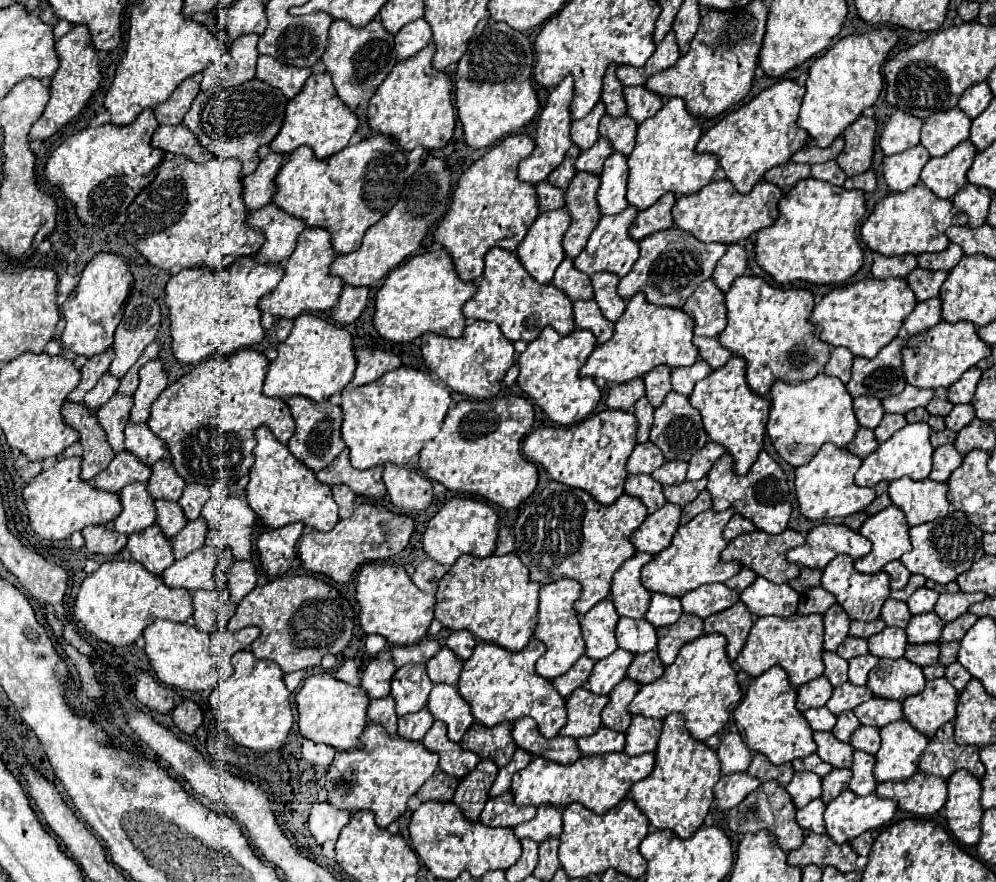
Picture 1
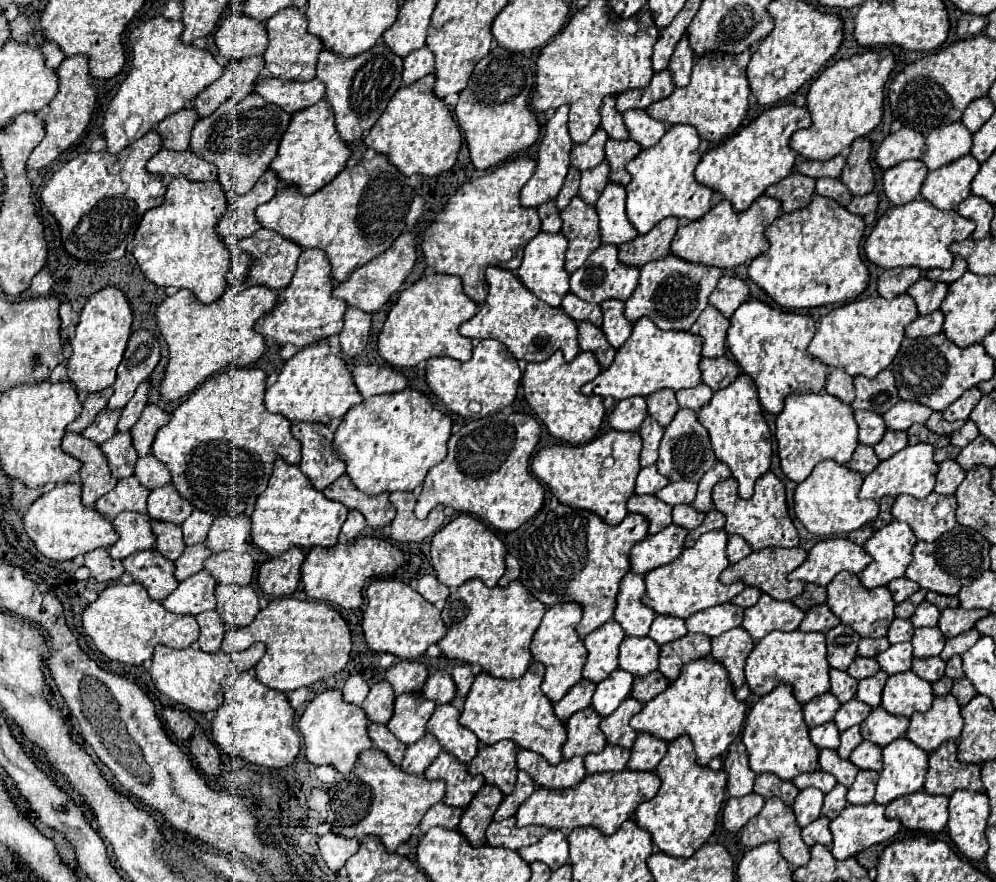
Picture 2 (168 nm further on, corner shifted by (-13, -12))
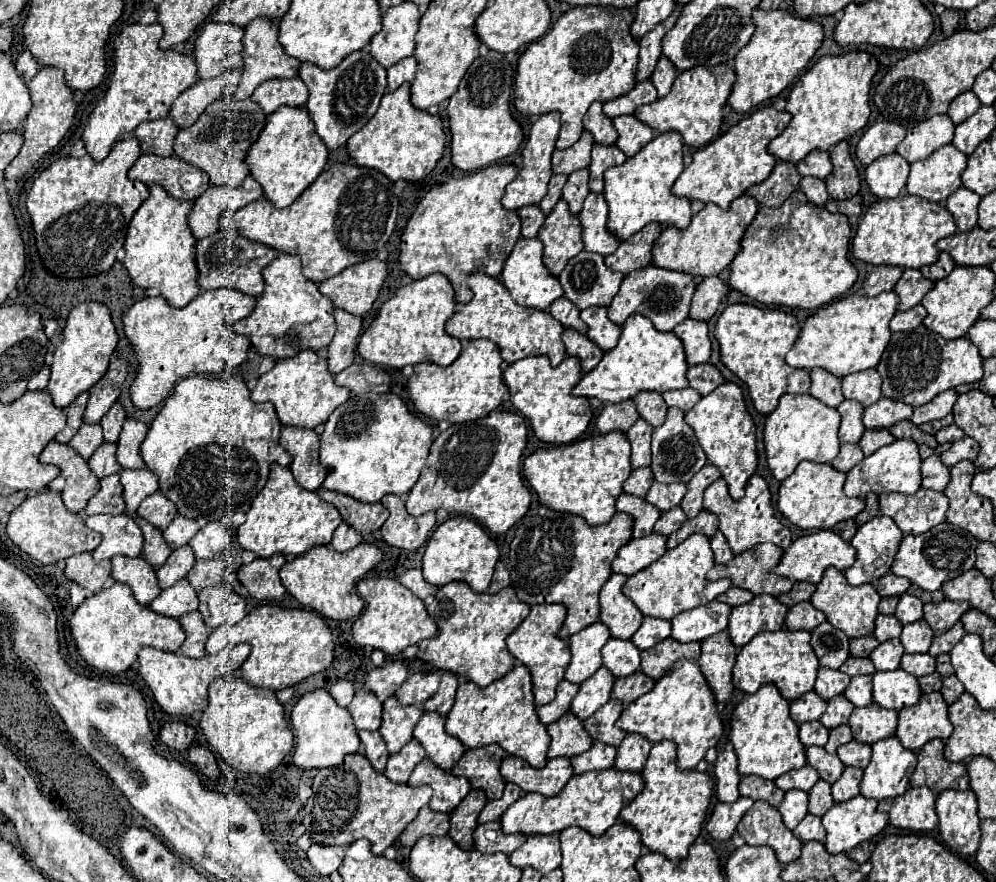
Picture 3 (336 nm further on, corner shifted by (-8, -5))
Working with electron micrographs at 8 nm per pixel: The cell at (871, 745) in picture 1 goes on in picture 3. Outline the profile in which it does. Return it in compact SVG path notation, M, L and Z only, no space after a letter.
M850 741L842 747L838 747L838 757L844 765L852 765L852 767L860 767L864 769L870 763L872 757L872 747L860 741Z

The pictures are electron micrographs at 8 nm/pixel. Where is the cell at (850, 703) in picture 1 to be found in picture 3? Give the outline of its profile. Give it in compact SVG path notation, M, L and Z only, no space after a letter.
M838 695L834 699L828 701L828 709L826 713L820 717L822 725L826 725L828 729L834 729L838 725L844 725L848 723L848 717L850 713L854 711L854 705L850 705L850 701L844 697L844 695Z

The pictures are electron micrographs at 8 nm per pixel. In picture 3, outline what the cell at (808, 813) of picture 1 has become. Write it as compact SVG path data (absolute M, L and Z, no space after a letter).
M808 813L808 815L798 823L798 827L794 829L794 835L796 835L802 843L812 841L812 839L824 841L824 827L822 827L822 823L820 823L820 817Z

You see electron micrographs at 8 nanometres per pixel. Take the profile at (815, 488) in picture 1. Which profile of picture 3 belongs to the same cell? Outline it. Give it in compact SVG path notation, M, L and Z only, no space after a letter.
M804 461L796 471L782 481L778 493L778 509L800 529L832 529L836 523L856 517L864 509L864 499L844 493L846 475L828 463Z

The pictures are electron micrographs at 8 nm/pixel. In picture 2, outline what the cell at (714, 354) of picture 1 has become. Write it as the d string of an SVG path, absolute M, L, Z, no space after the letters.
M725 356L715 360L703 358L699 362L699 370L701 370L701 382L707 384L713 392L727 388L739 376L739 368Z

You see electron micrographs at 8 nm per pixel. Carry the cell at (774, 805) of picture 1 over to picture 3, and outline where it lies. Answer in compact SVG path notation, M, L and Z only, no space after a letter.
M756 801L738 823L738 835L751 846L770 845L780 863L790 863L800 857L802 843L784 825L782 815L770 809L766 801Z

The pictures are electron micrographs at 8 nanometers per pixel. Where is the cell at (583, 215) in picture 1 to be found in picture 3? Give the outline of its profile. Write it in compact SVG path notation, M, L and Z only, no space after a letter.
M562 199L546 217L538 237L544 243L544 265L554 275L560 275L566 263L582 251L582 225Z

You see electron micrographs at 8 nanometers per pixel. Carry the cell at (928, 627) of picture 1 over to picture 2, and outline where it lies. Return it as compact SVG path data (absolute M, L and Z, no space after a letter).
M917 628L911 638L911 644L915 658L939 656L945 646L945 636L939 632L939 628Z

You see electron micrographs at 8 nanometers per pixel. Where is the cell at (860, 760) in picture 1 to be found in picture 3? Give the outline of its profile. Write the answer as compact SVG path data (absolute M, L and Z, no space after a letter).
M846 767L842 777L832 785L832 797L834 801L846 801L856 795L860 795L860 781L862 781L862 769L858 767Z

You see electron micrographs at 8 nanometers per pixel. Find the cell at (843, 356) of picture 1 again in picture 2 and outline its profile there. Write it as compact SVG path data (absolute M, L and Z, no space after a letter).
M831 370L827 374L827 384L825 384L825 392L829 392L831 396L839 398L845 404L851 404L855 398L855 388L853 388L853 378L847 376L847 372L839 370Z

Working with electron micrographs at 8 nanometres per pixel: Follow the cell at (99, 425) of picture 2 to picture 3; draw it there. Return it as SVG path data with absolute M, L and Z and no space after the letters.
M82 423L82 427L78 429L78 433L72 437L70 447L74 447L84 459L88 459L104 441L102 437L102 425L94 423L94 425L86 425Z

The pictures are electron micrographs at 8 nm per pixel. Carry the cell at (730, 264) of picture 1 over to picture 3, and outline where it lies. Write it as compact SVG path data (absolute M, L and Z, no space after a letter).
M716 275L706 277L706 279L698 285L698 289L696 289L694 297L692 297L690 317L702 319L702 321L710 319L710 317L716 313L722 297L726 297L728 293L730 293L730 287L728 287L728 283L724 283L720 277L716 277Z

